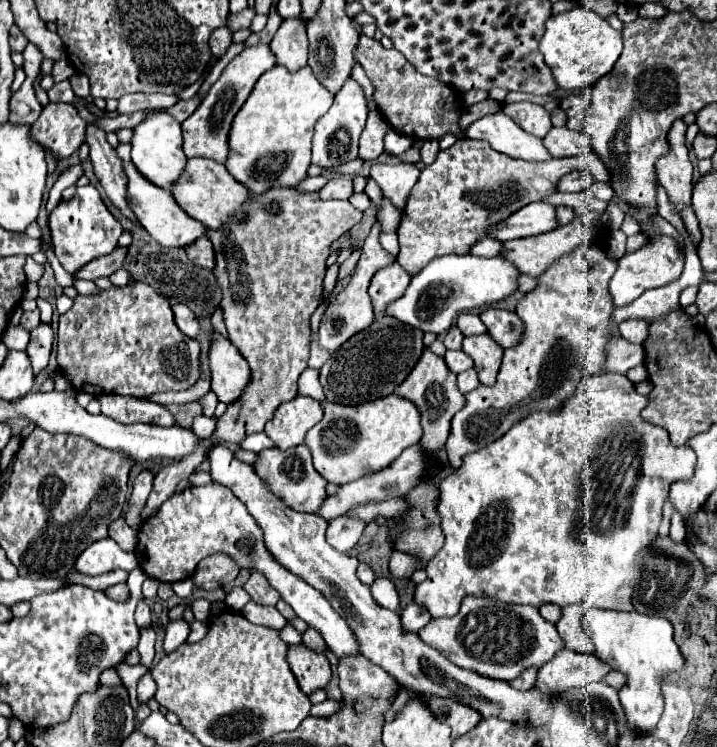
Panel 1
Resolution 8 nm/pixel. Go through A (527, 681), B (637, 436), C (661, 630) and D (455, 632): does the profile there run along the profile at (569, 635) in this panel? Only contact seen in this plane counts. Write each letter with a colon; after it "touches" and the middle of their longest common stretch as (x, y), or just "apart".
A: apart
B: touches (574, 603)
C: touches (583, 625)
D: touches (560, 635)

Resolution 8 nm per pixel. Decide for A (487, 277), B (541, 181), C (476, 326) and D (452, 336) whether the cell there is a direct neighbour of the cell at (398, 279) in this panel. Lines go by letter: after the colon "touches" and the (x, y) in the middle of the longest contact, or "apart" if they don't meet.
A: touches (398, 299)
B: touches (403, 268)
C: apart
D: apart

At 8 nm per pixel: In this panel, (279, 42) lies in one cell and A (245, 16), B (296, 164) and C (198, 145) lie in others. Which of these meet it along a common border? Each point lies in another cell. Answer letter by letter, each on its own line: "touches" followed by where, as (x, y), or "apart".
A: apart
B: touches (289, 70)
C: touches (273, 53)

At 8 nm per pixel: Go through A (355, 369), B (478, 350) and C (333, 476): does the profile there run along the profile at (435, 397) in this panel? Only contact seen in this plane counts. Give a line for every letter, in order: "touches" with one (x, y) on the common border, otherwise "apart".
A: touches (410, 371)
B: apart
C: touches (417, 411)

